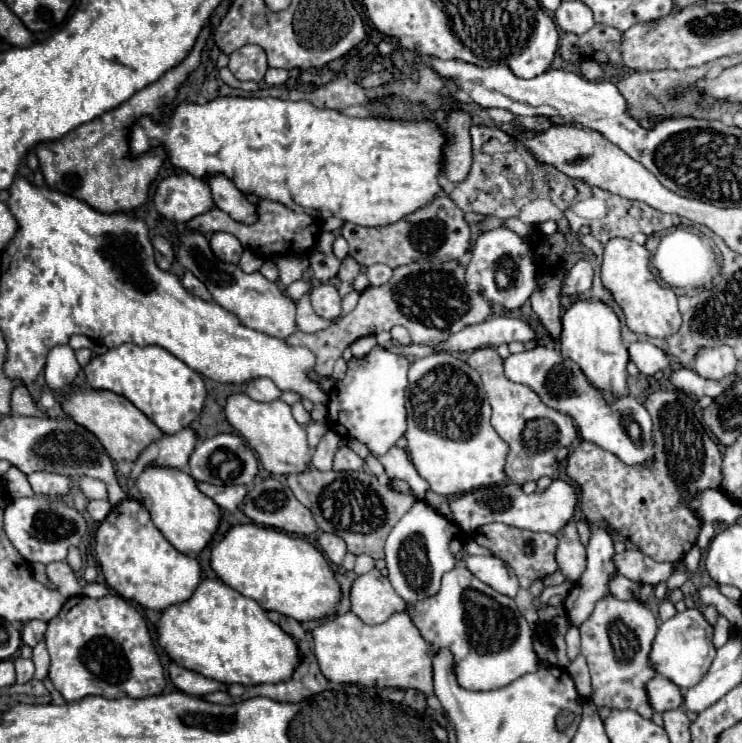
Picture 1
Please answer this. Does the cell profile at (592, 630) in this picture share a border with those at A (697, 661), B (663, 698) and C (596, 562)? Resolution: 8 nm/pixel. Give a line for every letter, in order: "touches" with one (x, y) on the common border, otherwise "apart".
A: touches (650, 650)
B: touches (647, 693)
C: touches (593, 609)

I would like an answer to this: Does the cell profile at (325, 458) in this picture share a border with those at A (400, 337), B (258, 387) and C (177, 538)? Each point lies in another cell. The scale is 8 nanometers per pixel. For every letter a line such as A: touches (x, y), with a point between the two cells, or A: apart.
A: apart
B: apart
C: apart

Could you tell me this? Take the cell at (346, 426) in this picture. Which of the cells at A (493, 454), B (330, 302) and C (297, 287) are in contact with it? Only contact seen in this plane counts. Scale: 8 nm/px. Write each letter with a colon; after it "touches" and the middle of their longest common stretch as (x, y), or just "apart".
A: touches (405, 397)
B: apart
C: apart

